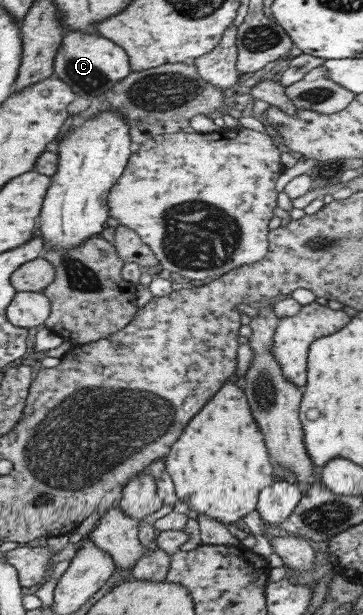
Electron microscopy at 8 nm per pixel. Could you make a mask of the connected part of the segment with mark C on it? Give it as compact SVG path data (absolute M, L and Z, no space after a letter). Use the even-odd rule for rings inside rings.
M66 30L62 34L52 65L54 77L70 87L75 95L90 95L96 98L129 75L131 70L128 63L126 52L110 43L109 39L78 33L78 30Z

